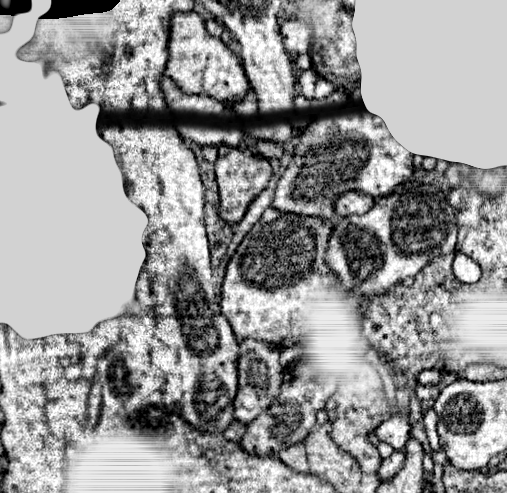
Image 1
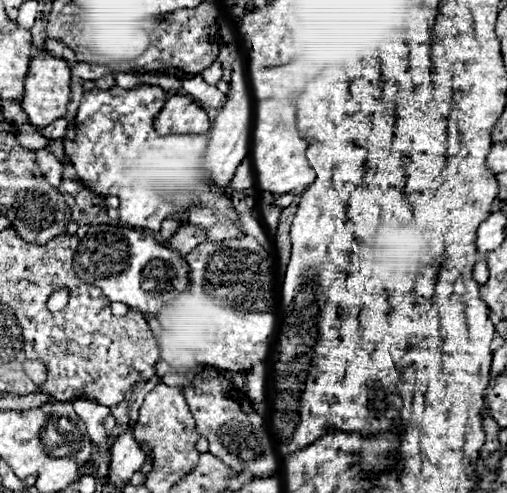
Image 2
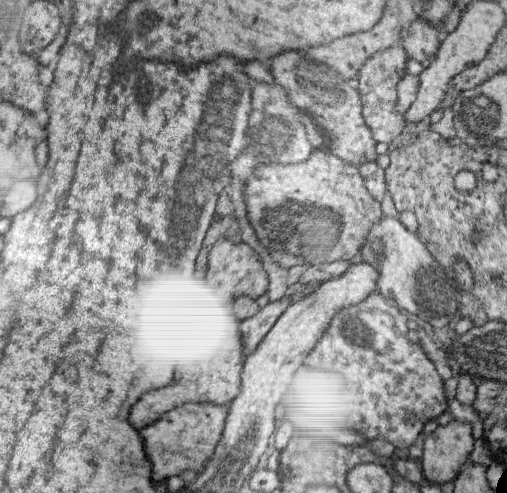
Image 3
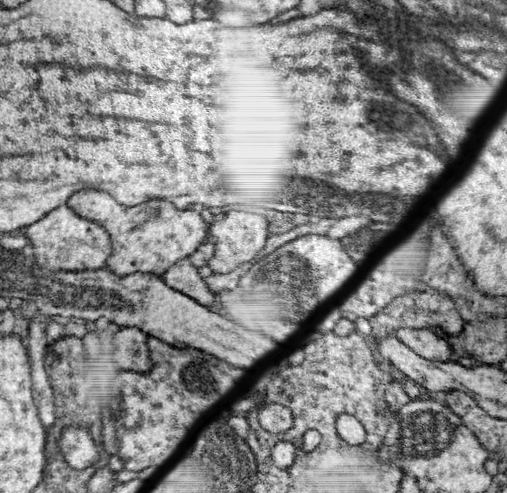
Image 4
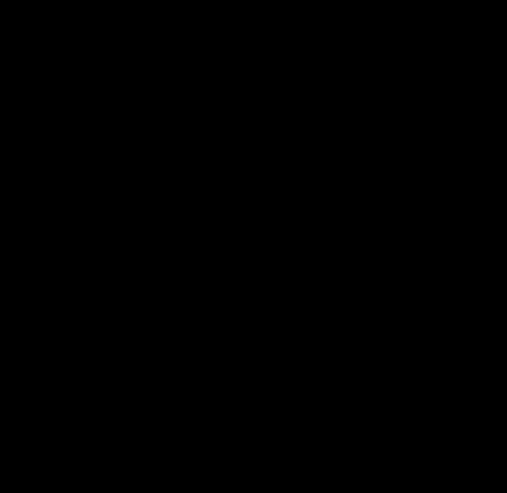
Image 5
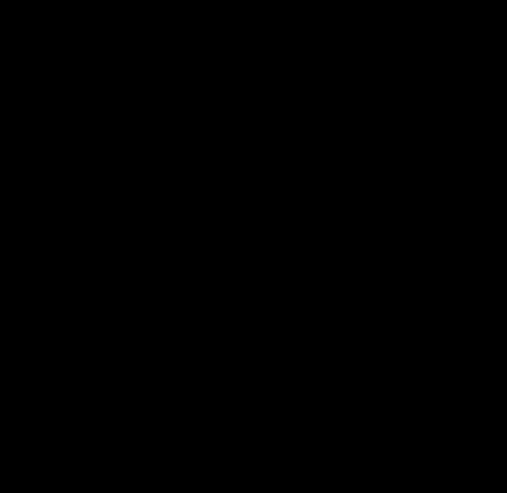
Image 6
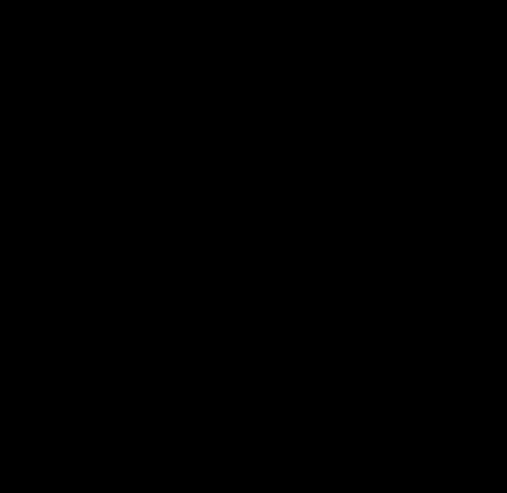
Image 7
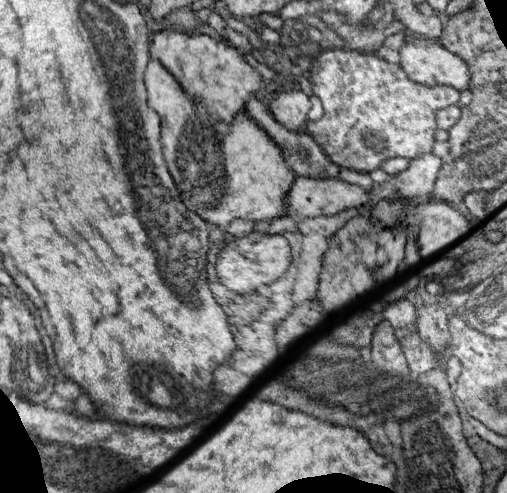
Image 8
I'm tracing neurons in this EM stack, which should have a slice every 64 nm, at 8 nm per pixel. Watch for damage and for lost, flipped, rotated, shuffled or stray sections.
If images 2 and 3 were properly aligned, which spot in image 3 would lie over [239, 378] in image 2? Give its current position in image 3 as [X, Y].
[320, 143]

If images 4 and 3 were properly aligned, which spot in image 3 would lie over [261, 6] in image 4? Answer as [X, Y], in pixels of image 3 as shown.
[24, 168]

